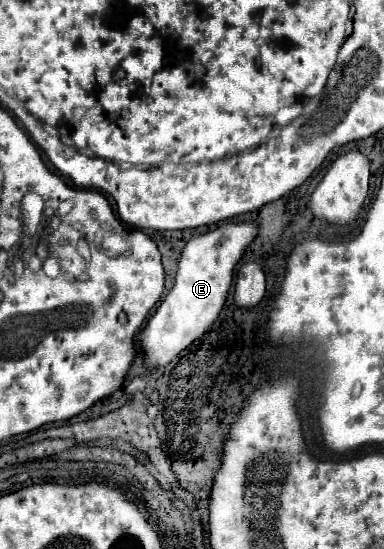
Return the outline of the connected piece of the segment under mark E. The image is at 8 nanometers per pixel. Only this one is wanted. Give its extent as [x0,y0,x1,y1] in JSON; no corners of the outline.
[140,220,258,368]

